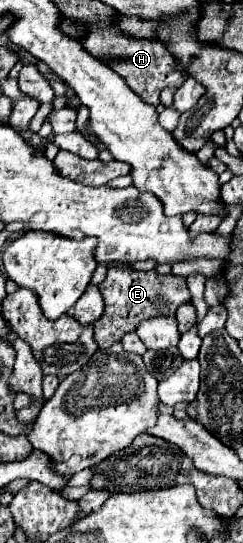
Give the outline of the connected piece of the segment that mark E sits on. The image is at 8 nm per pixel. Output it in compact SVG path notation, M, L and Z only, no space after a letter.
M121 265L107 269L107 277L99 285L99 291L105 299L105 313L97 323L93 323L99 349L119 343L123 335L135 331L141 321L149 317L175 317L177 305L185 305L185 301L191 303L191 293L185 277L173 273L159 275L155 271L131 271L123 269Z

